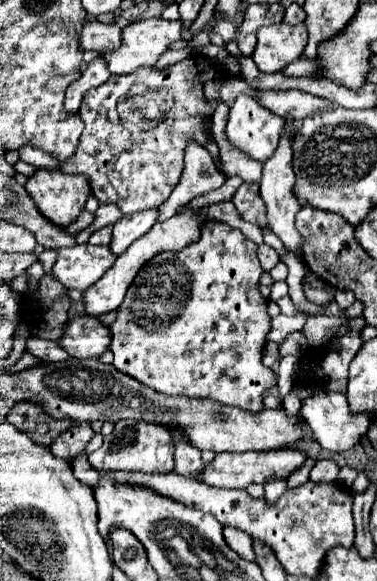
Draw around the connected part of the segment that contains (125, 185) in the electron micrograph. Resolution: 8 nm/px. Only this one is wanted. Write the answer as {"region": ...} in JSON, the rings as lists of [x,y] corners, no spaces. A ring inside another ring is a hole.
{"region":[[[201,55],[191,57],[191,59],[195,59],[195,71],[169,71],[169,67],[165,67],[165,69],[139,67],[131,75],[111,75],[103,85],[87,91],[81,101],[81,109],[79,109],[81,119],[85,121],[85,133],[81,135],[81,145],[79,145],[77,153],[73,153],[73,157],[69,157],[69,161],[65,161],[65,165],[61,165],[61,171],[75,173],[75,175],[77,173],[87,175],[91,179],[89,183],[91,183],[93,195],[99,199],[101,205],[113,203],[123,213],[135,213],[135,211],[149,209],[153,205],[161,205],[171,195],[171,191],[179,183],[179,177],[183,171],[183,149],[185,149],[187,141],[191,141],[191,139],[205,145],[203,119],[215,111],[217,99],[223,99],[223,101],[227,101],[227,105],[233,105],[237,95],[249,93],[249,95],[255,95],[261,101],[261,105],[265,105],[269,111],[273,111],[281,117],[291,115],[299,123],[313,113],[325,113],[333,107],[333,101],[309,95],[299,89],[287,89],[287,91],[279,91],[279,93],[277,91],[253,91],[241,77],[227,77],[227,81],[225,81],[225,75],[221,75],[221,71],[217,69],[217,63],[213,59],[207,59]]]}

